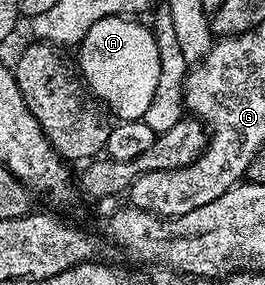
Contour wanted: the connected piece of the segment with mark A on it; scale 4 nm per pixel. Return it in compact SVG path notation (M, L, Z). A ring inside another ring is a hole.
M128 16L103 18L98 20L98 24L94 24L94 28L90 28L90 32L86 32L86 36L78 43L79 50L78 66L85 75L104 74L107 70L112 70L112 110L117 114L115 117L126 122L143 119L146 108L150 108L150 100L154 100L160 71L158 44L151 29L145 23L143 26L140 20L133 20Z

